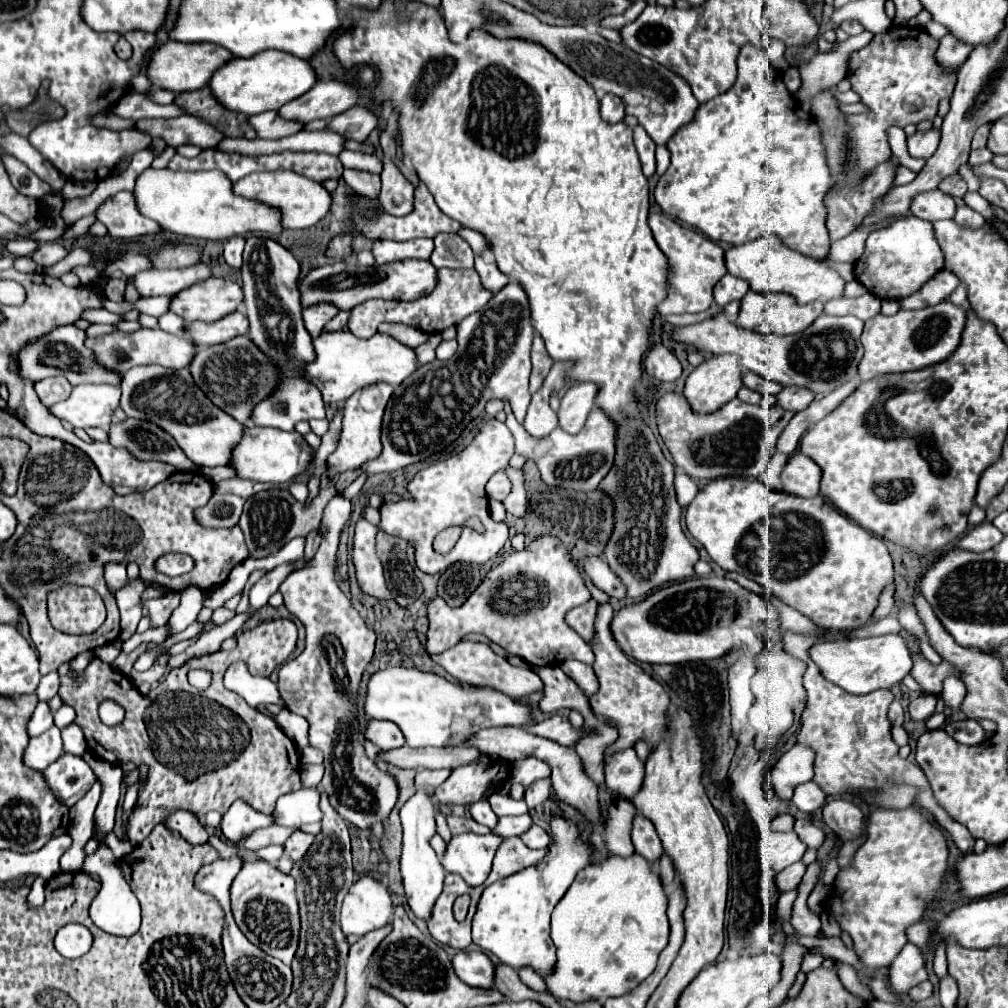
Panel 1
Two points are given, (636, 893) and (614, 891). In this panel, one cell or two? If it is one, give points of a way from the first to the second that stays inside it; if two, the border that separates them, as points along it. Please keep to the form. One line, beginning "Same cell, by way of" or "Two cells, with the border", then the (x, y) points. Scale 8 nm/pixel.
Same cell, by way of (625, 892)

